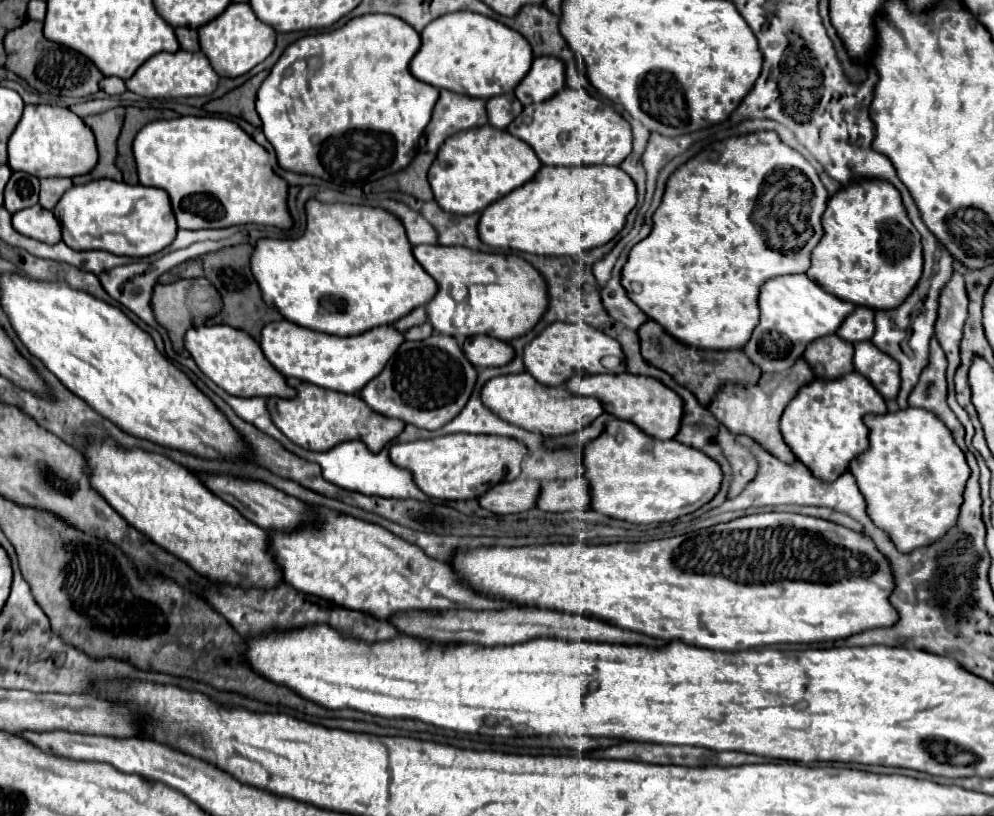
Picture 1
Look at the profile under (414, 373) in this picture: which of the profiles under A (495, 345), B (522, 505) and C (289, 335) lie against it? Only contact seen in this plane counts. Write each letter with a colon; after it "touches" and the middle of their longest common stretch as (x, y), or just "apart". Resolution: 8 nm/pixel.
A: touches (467, 356)
B: apart
C: touches (382, 369)

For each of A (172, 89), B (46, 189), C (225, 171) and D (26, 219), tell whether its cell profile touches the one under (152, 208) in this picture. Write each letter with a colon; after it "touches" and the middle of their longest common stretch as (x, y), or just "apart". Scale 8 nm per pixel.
A: apart
B: touches (61, 197)
C: touches (169, 200)
D: touches (59, 223)

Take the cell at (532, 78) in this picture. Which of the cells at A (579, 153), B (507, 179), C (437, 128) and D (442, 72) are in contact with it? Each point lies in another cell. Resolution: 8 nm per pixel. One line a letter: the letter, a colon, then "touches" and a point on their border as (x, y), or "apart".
A: touches (550, 96)
B: apart
C: apart
D: touches (524, 75)

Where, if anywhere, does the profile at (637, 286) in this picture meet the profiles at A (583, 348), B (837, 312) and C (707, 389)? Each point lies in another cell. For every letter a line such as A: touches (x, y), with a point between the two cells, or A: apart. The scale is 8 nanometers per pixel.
A: apart
B: touches (758, 299)
C: touches (685, 341)

